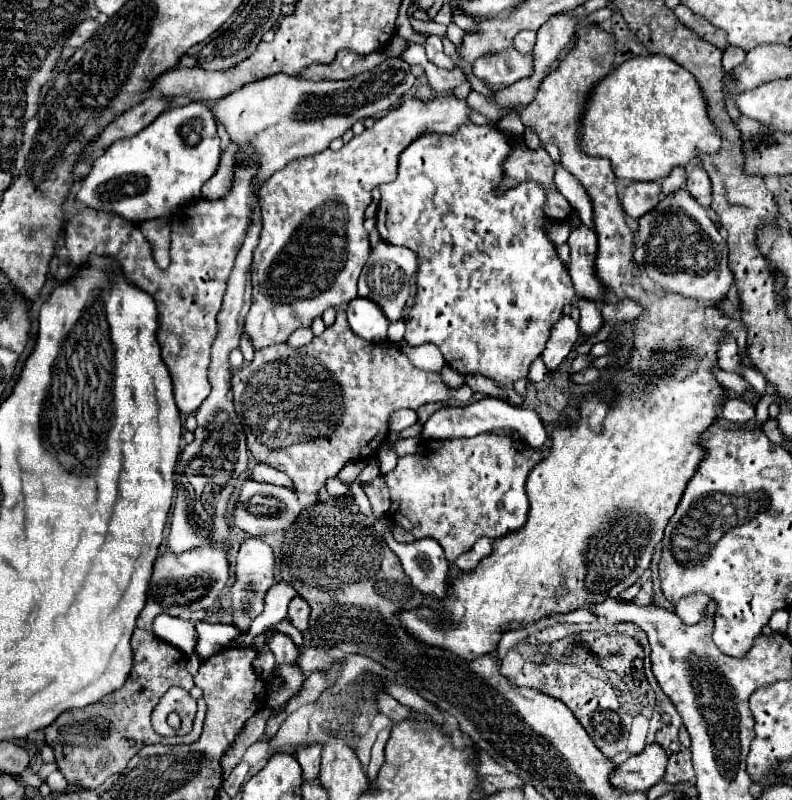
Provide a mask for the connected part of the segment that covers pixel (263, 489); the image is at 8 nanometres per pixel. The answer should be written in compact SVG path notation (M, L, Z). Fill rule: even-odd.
M249 479L241 487L239 503L237 503L237 509L233 515L233 525L237 525L239 529L243 529L255 537L261 537L267 533L279 533L279 531L289 529L297 521L297 515L301 515L303 509L305 507L299 503L299 497L293 489Z

